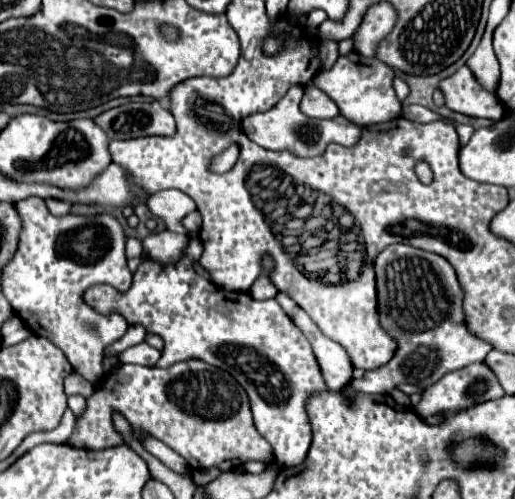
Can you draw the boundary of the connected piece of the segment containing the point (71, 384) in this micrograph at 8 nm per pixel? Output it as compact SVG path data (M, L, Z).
M71 373L69 377L65 377L65 393L67 395L83 395L89 397L93 393L93 385L87 383L79 373Z

